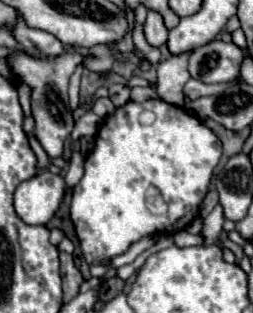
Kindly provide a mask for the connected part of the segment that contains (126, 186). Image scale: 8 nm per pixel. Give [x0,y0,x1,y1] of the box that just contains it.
[70,100,222,264]

